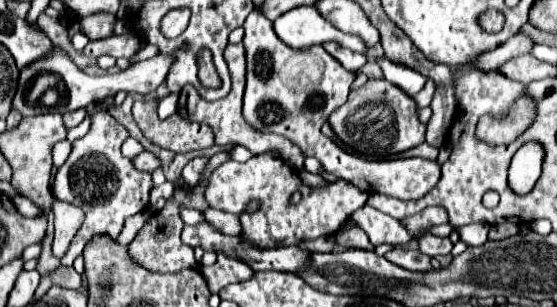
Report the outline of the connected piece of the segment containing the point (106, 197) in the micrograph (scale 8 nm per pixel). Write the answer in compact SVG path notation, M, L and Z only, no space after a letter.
M96 112L92 118L90 132L84 138L72 142L72 152L68 160L58 168L52 182L52 196L82 208L86 214L80 232L74 236L70 244L70 250L60 260L62 266L72 266L74 260L82 254L84 244L94 234L102 232L108 234L110 238L116 238L128 216L134 216L144 208L148 208L150 190L154 188L152 174L138 172L132 166L132 160L122 156L120 146L126 138L128 138L126 128L120 126L108 112Z

